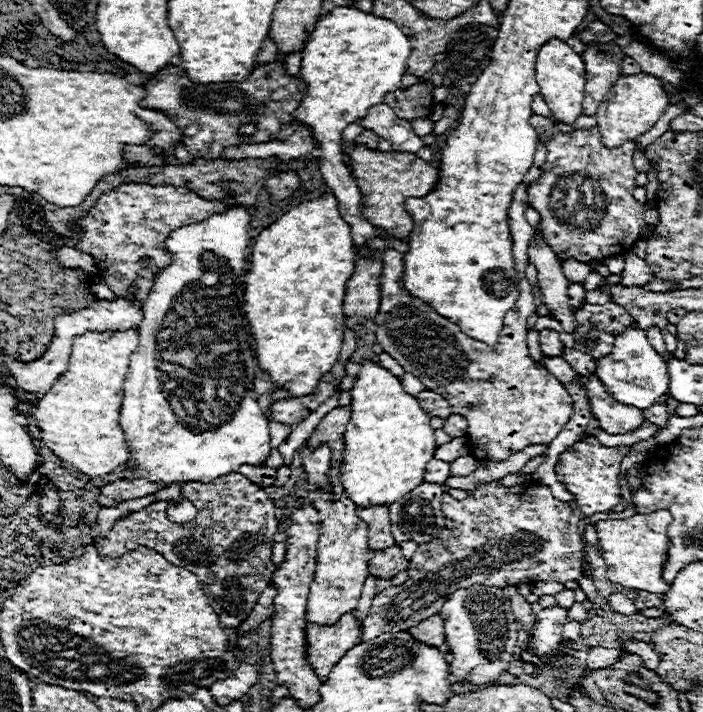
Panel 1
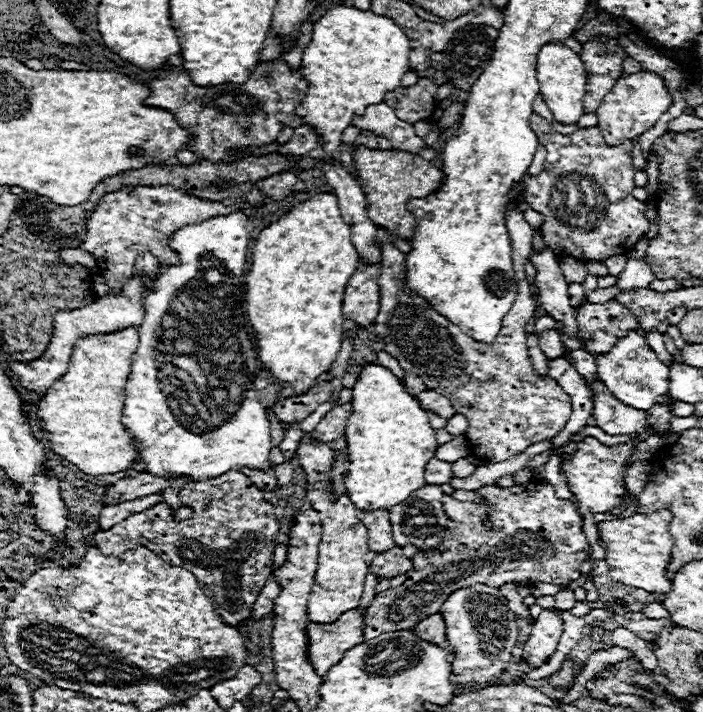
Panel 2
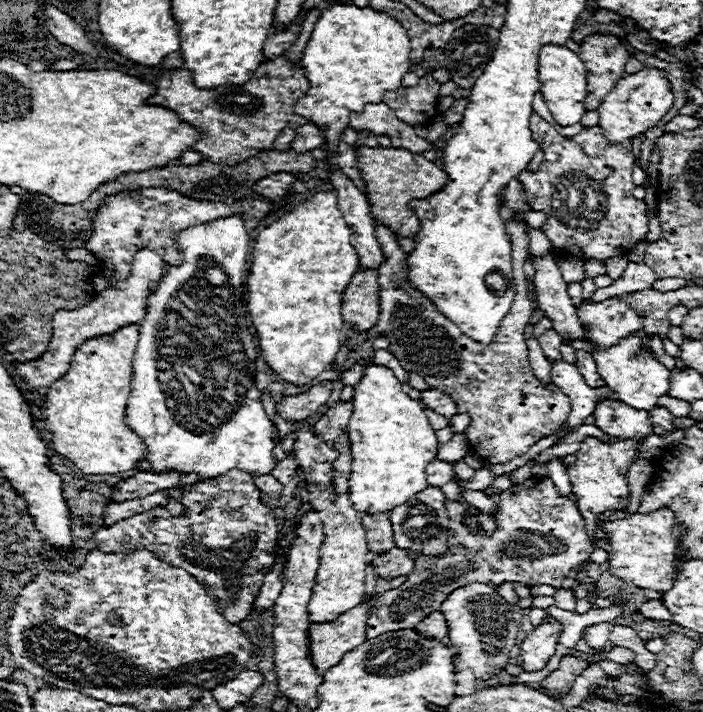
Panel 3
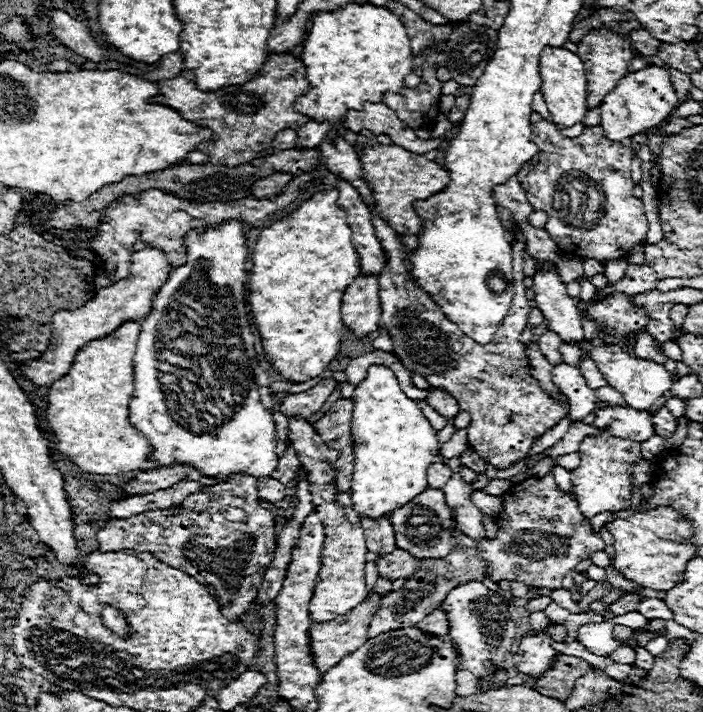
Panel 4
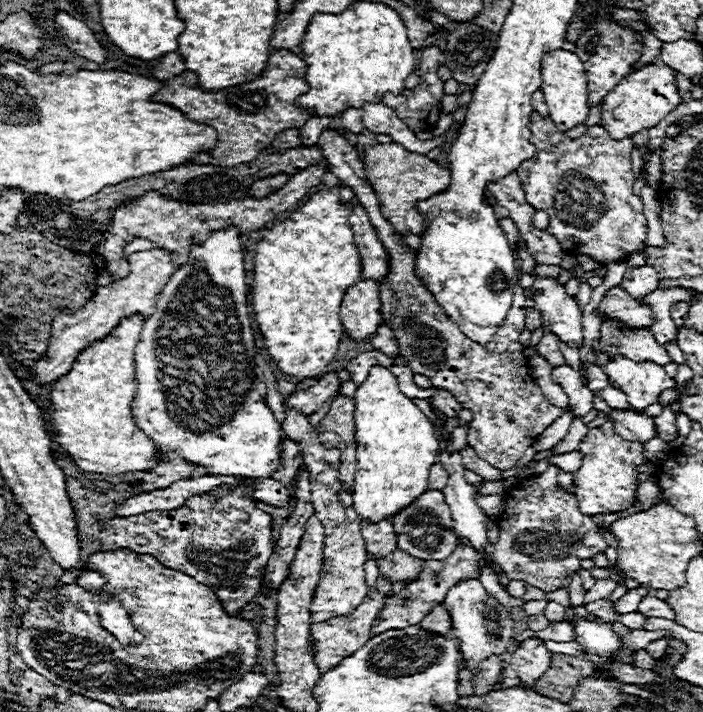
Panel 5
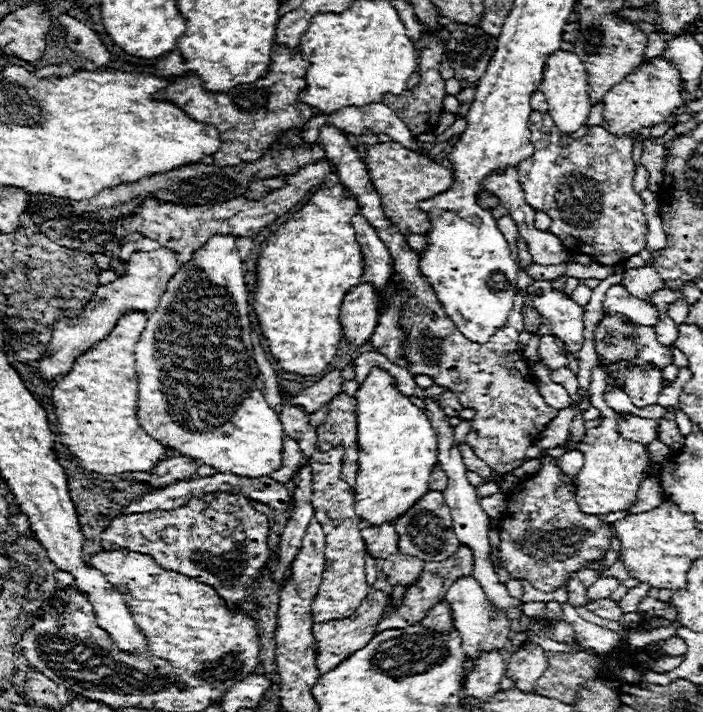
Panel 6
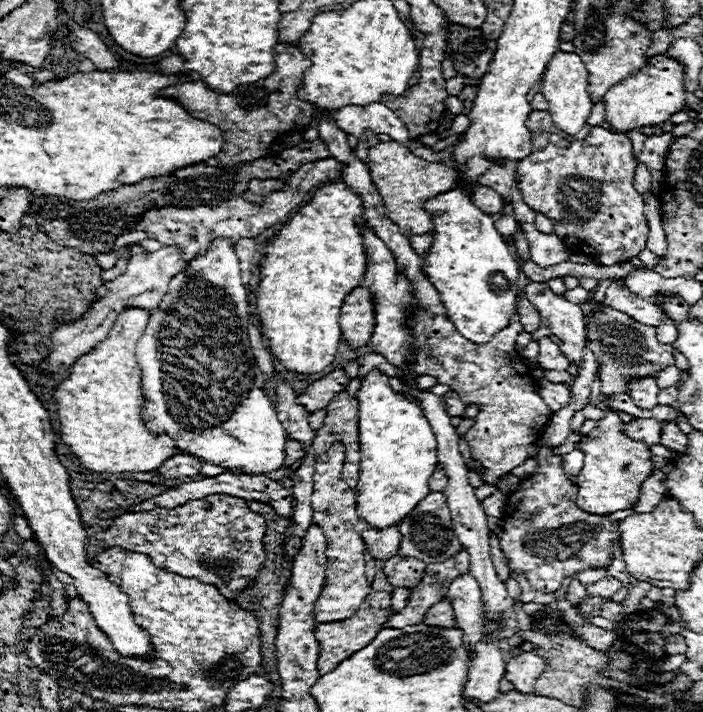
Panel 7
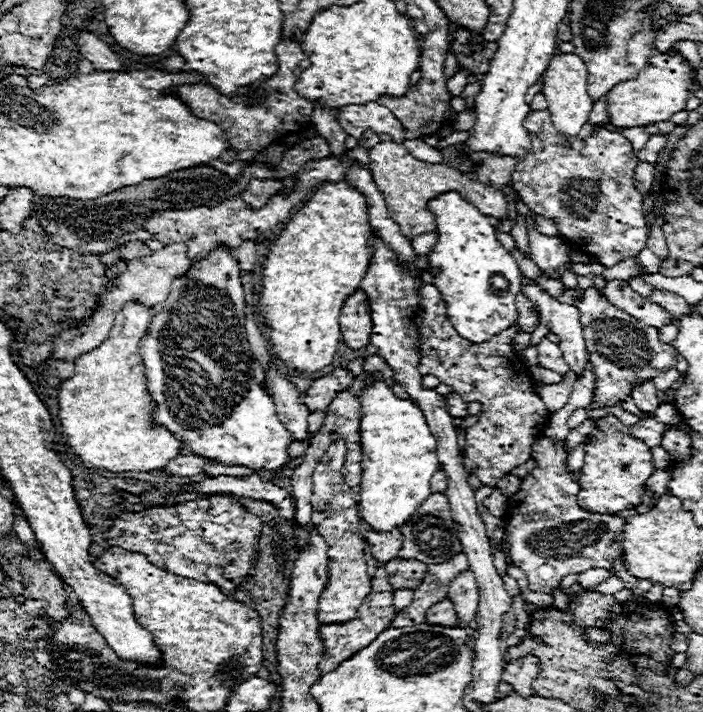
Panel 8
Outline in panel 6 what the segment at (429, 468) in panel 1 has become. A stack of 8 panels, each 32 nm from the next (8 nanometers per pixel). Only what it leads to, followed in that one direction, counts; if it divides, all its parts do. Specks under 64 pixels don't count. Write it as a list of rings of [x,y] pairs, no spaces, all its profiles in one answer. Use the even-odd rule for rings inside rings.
[[[436,464],[432,468],[432,474],[430,474],[430,490],[444,490],[446,488],[446,482],[448,482],[448,476],[446,472],[440,468],[440,464]]]

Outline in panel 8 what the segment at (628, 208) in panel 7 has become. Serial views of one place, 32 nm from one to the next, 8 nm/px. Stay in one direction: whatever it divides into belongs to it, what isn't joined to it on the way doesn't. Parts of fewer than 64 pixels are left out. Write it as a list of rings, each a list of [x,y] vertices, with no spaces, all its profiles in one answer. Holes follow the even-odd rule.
[[[548,110],[530,112],[530,116],[526,118],[526,130],[534,136],[534,148],[530,150],[530,154],[518,158],[512,184],[522,202],[528,208],[534,208],[534,214],[552,218],[560,236],[566,238],[568,230],[568,238],[580,238],[582,242],[568,244],[596,256],[596,260],[606,268],[616,266],[624,258],[636,256],[646,246],[648,226],[642,214],[642,194],[634,188],[634,168],[638,164],[638,158],[632,150],[630,140],[606,128],[596,128],[584,140],[568,138],[566,134],[560,134],[556,128],[552,128]]]

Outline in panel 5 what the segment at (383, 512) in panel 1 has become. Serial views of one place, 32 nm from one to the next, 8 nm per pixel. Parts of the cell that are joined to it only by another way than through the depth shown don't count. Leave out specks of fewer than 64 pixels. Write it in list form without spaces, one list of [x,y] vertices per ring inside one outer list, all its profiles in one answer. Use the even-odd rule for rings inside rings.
[[[380,520],[380,522],[362,522],[362,536],[366,540],[366,550],[374,554],[376,558],[388,556],[390,552],[396,550],[396,532],[392,528],[390,520]]]

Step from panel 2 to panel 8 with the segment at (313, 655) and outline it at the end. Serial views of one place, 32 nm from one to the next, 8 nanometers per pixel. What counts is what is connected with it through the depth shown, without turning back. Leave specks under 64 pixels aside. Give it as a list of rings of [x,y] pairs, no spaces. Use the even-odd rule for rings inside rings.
[[[370,592],[370,596],[366,596],[366,600],[362,602],[354,620],[348,620],[342,624],[322,624],[318,628],[318,636],[324,640],[324,656],[322,656],[322,662],[318,664],[320,674],[332,672],[334,668],[338,668],[338,664],[342,660],[350,658],[358,650],[366,648],[366,644],[376,640],[376,636],[390,626],[390,620],[394,616],[396,616],[396,610],[392,608],[392,592]]]

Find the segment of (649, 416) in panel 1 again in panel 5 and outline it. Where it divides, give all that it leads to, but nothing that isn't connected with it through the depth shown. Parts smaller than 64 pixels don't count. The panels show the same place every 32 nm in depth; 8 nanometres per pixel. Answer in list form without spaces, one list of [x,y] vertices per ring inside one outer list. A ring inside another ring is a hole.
[[[662,408],[662,412],[654,418],[654,424],[656,424],[656,434],[662,438],[662,440],[672,440],[676,436],[676,416],[670,408]]]

